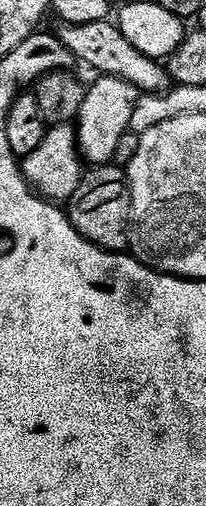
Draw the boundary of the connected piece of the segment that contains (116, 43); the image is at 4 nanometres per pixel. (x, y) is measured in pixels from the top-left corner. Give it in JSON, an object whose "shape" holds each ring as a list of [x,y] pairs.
{"shape":[[[110,20],[84,25],[63,25],[60,30],[57,36],[65,48],[74,55],[76,62],[84,61],[89,68],[96,69],[96,74],[125,79],[144,94],[162,93],[172,84],[166,64],[141,55],[141,51],[137,51],[137,47],[133,47],[133,43],[129,43],[129,39],[121,35],[118,24]]]}

